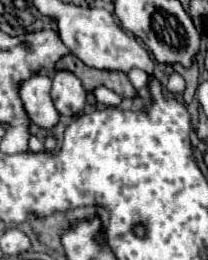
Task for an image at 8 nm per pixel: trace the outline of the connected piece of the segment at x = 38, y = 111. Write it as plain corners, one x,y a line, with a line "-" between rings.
34,75
20,85
20,99
32,123
42,129
54,129
58,125
60,113
56,111
50,97
52,79
48,75

